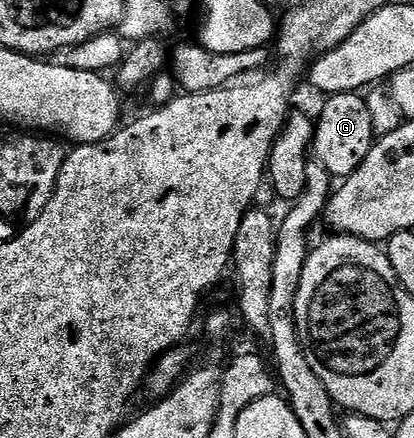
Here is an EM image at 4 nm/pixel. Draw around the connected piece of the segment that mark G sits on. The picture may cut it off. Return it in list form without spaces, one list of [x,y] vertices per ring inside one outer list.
[[[359,93],[332,95],[324,103],[327,104],[319,115],[315,131],[313,127],[313,155],[332,177],[346,177],[358,169],[365,157],[369,157],[369,149],[375,144],[373,117],[369,117],[366,98]]]

